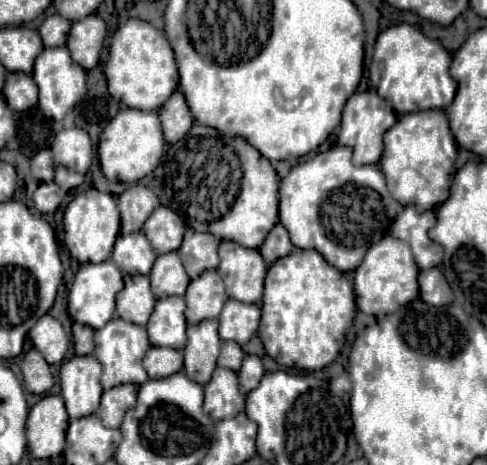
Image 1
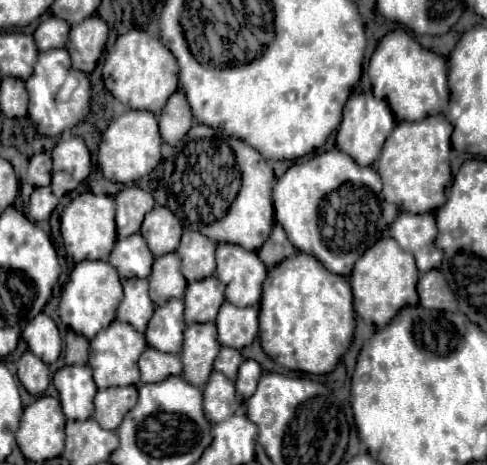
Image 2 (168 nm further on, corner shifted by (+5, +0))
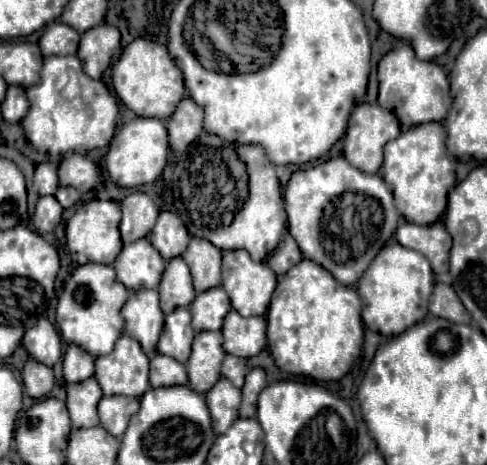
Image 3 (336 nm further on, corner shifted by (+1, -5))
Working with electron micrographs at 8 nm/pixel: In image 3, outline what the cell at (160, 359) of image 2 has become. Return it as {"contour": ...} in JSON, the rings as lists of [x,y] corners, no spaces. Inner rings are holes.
{"contour":[[[157,354],[151,358],[151,372],[149,372],[149,382],[153,388],[159,386],[169,386],[169,384],[187,384],[187,372],[185,366],[169,356]]]}

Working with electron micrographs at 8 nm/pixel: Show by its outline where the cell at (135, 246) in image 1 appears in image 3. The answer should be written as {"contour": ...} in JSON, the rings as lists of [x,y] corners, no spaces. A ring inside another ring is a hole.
{"contour":[[[141,238],[121,250],[113,268],[117,272],[117,280],[131,290],[157,288],[165,270],[165,260],[161,260],[161,254],[147,238]]]}

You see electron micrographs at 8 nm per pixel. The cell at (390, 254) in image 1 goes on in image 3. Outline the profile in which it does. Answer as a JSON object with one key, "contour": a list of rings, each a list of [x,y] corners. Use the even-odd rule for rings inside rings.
{"contour":[[[387,244],[377,254],[377,260],[365,270],[357,282],[357,294],[363,302],[363,322],[369,330],[383,336],[397,336],[409,326],[421,322],[427,314],[429,294],[433,290],[433,272],[425,256],[401,244]]]}

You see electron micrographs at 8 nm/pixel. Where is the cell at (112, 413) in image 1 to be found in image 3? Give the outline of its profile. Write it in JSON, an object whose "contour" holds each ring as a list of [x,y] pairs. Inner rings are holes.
{"contour":[[[103,396],[101,404],[97,406],[101,426],[113,434],[113,436],[123,436],[129,418],[137,412],[139,400],[129,398],[129,396]]]}

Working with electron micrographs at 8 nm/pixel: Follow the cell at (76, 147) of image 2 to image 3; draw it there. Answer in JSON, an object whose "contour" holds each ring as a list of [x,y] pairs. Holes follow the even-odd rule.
{"contour":[[[71,152],[59,164],[59,184],[73,186],[79,192],[89,192],[99,178],[97,166],[81,152]]]}

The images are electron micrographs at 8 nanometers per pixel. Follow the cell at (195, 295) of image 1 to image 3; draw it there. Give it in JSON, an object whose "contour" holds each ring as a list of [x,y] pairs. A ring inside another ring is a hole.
{"contour":[[[217,286],[217,288],[211,288],[209,292],[197,294],[189,310],[193,314],[191,324],[195,332],[221,330],[223,318],[231,310],[231,302],[229,302],[227,292],[221,286]]]}

